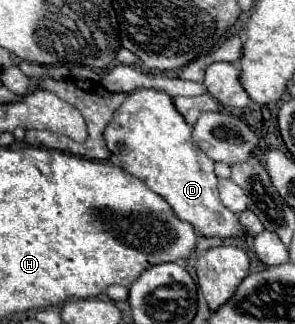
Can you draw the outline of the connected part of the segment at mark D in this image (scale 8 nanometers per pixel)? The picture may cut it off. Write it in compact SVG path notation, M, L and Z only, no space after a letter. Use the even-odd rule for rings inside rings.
M137 89L129 93L107 125L105 141L117 165L137 179L147 181L147 187L161 195L177 217L191 223L201 235L229 239L247 233L239 215L221 203L213 161L195 145L191 139L191 125L177 113L167 93L155 89Z

